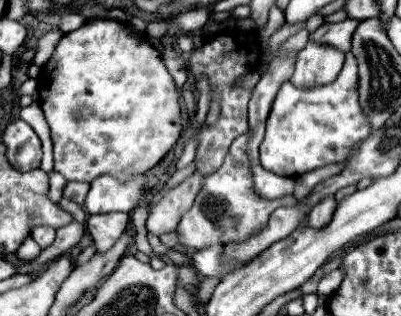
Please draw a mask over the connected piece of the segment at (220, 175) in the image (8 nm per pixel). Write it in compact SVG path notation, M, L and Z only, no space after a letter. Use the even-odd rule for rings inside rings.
M241 135L233 141L223 165L205 179L203 189L199 191L191 211L183 215L177 227L179 245L203 249L207 245L229 245L247 239L257 233L277 207L291 207L297 199L285 195L283 199L259 199L251 183L251 171L247 171L247 135ZM205 215L205 217L199 217Z

